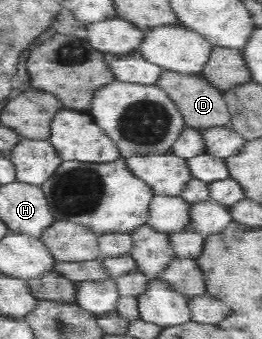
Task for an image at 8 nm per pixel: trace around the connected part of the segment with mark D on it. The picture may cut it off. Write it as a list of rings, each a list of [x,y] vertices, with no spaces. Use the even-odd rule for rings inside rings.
[[[167,70],[157,80],[157,85],[170,94],[170,99],[182,111],[188,127],[203,130],[220,124],[222,126],[228,126],[228,122],[231,120],[231,112],[224,99],[223,90],[216,88],[202,74],[188,74]]]

